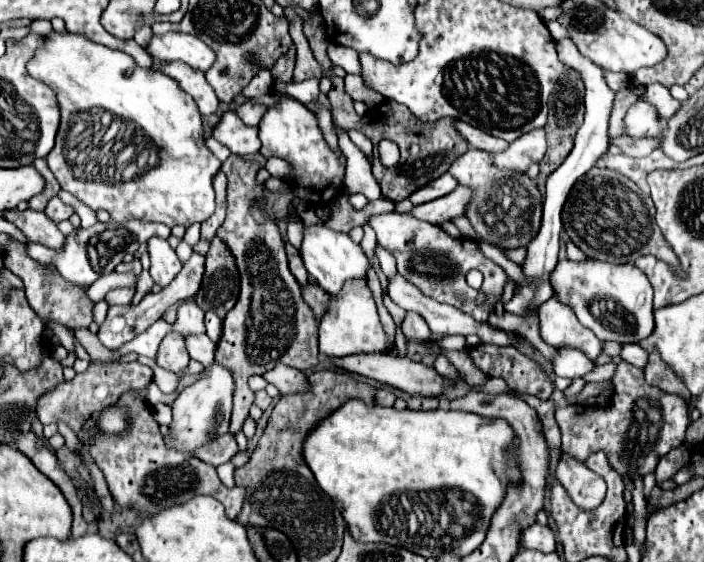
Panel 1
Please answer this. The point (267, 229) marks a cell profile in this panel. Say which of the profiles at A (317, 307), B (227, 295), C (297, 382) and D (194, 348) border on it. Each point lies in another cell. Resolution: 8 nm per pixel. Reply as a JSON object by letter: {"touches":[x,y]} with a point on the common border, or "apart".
{"A":{"touches":[308,306]},"B":{"touches":[237,269]},"C":{"touches":[284,364]},"D":{"touches":[214,353]}}

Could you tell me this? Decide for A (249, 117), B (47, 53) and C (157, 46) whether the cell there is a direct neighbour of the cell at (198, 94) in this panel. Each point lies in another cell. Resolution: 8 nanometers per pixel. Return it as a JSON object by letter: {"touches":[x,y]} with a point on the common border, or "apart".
{"A":"apart","B":{"touches":[183,90]},"C":{"touches":[186,64]}}

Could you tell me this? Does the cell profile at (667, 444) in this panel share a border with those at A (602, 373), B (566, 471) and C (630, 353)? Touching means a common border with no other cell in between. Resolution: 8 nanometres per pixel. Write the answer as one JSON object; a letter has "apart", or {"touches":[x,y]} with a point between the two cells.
{"A":{"touches":[614,373]},"B":{"touches":[573,457]},"C":{"touches":[633,364]}}

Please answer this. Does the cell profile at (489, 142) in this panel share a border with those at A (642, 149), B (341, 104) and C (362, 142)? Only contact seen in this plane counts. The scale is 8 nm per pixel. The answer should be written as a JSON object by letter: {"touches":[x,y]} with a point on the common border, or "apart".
{"A":"apart","B":{"touches":[462,134]},"C":"apart"}

